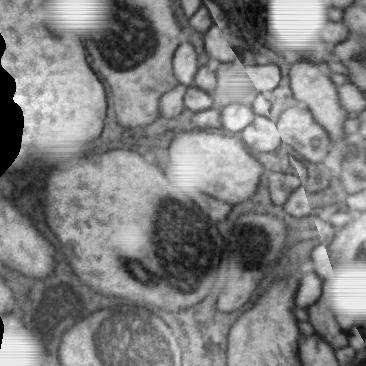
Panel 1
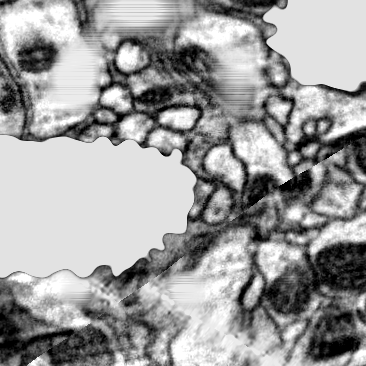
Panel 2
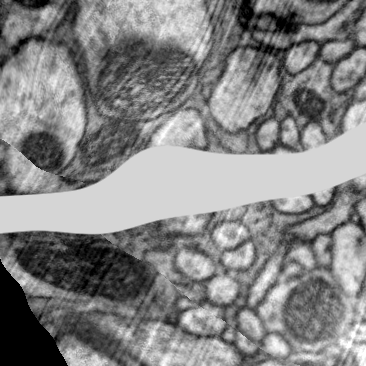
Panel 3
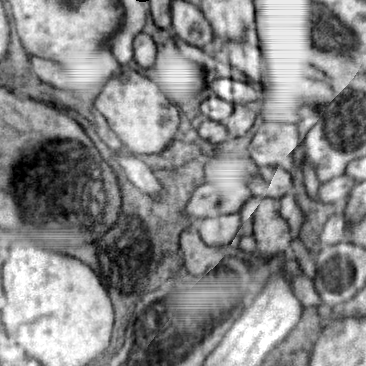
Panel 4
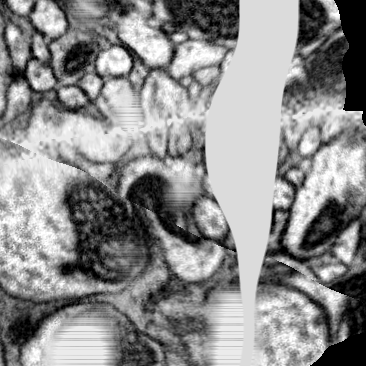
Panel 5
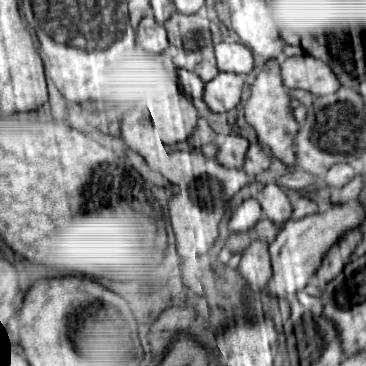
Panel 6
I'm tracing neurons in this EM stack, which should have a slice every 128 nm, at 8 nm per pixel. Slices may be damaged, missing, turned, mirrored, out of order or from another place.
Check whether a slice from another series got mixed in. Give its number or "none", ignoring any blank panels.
none

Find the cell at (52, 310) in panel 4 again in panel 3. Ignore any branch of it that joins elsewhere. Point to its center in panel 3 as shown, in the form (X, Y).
(32, 130)

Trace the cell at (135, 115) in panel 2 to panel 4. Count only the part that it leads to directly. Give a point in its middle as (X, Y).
(213, 109)

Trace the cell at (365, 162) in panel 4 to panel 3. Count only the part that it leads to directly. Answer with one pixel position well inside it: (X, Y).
(275, 346)

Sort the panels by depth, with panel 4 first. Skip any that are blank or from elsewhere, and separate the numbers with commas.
4, 3, 6, 5, 1, 2

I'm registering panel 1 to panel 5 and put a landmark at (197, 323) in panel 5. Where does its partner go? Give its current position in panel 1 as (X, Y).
(213, 346)

